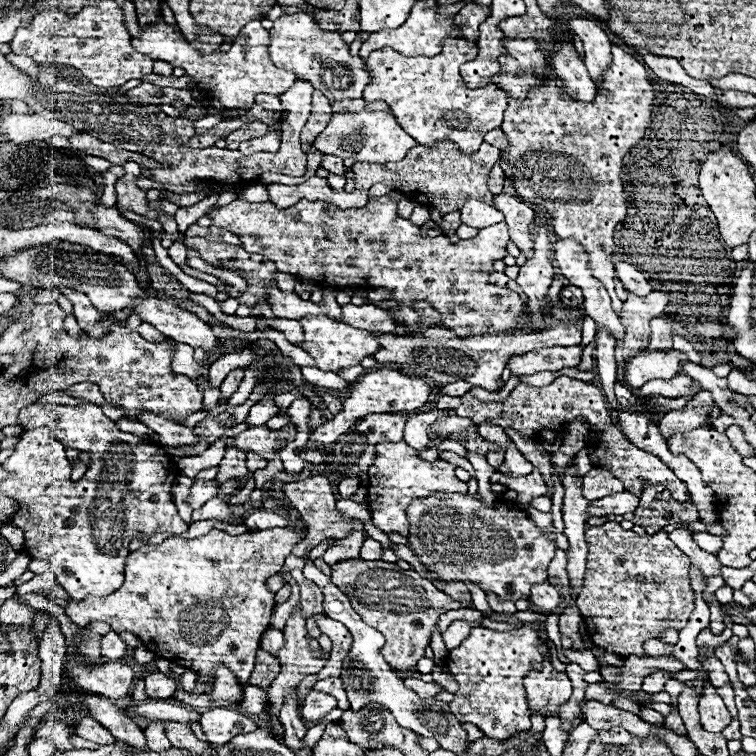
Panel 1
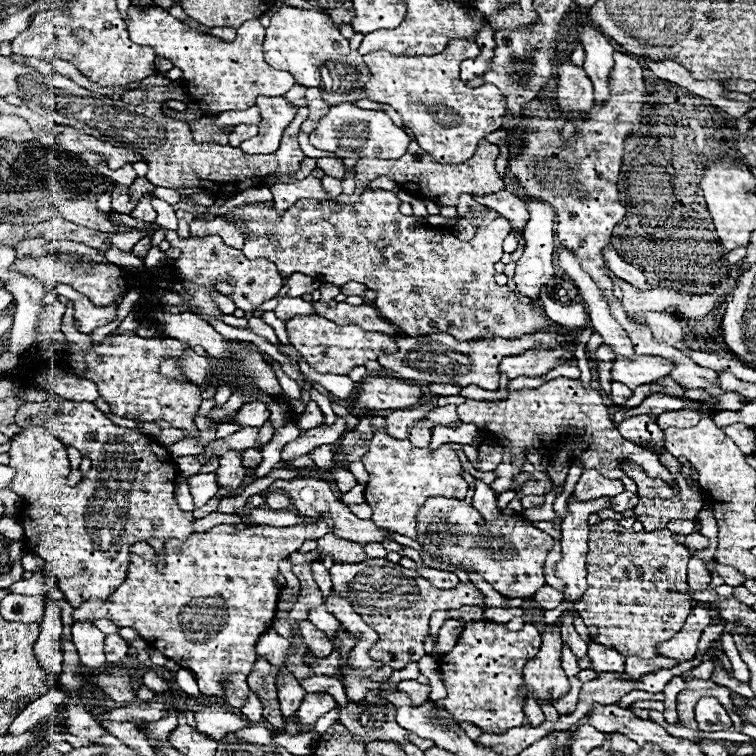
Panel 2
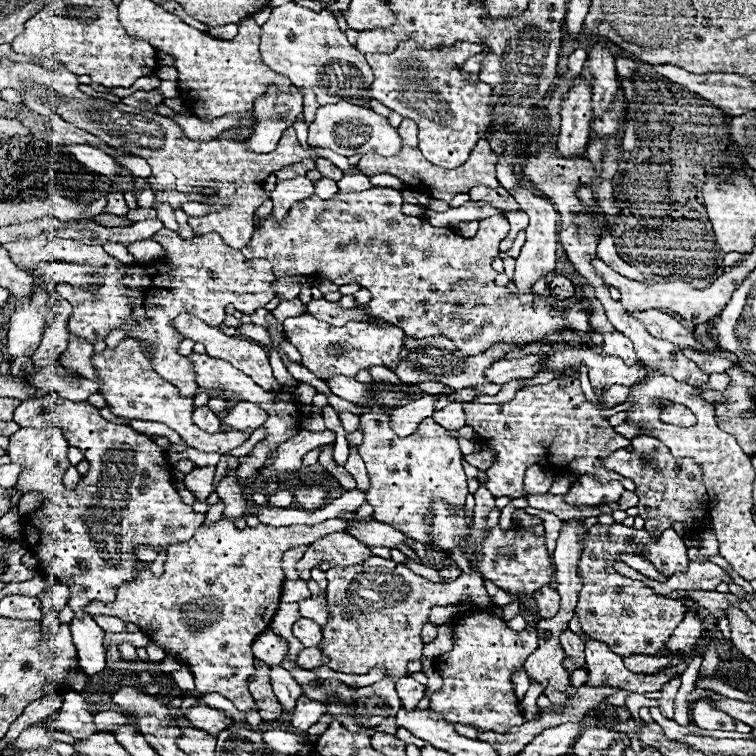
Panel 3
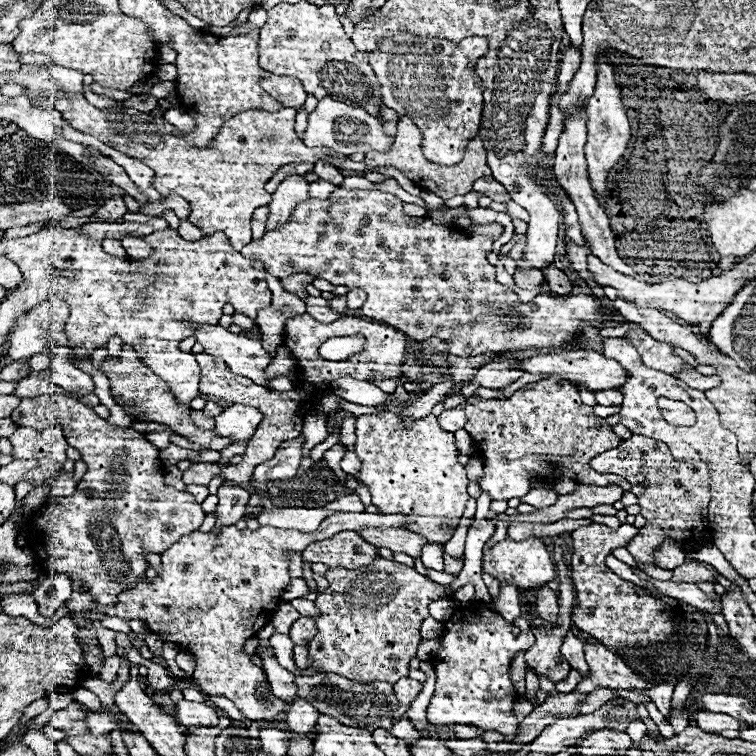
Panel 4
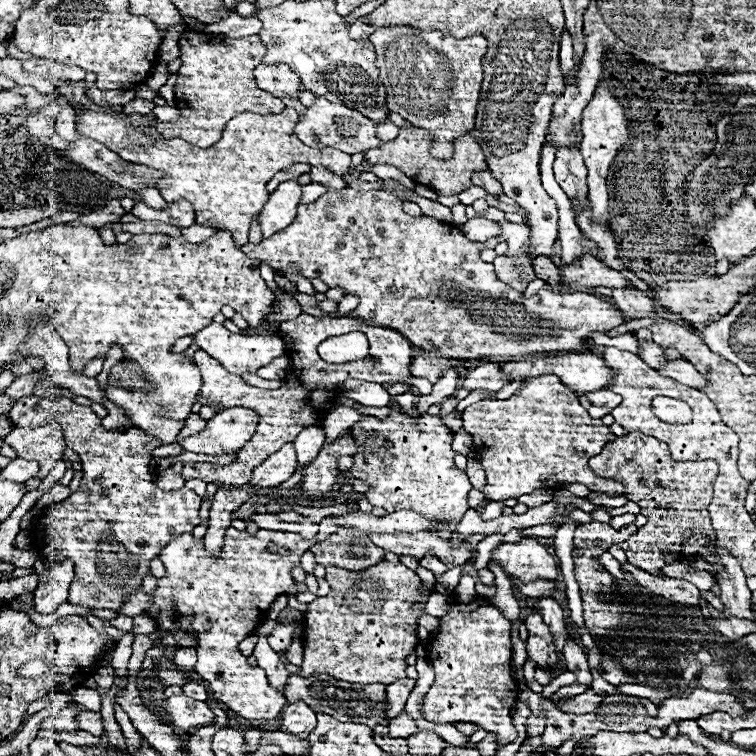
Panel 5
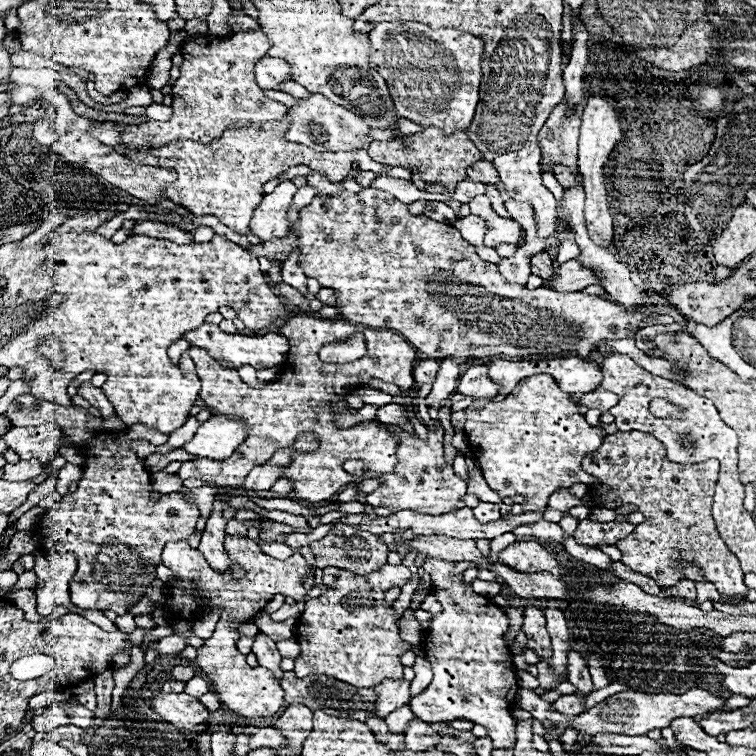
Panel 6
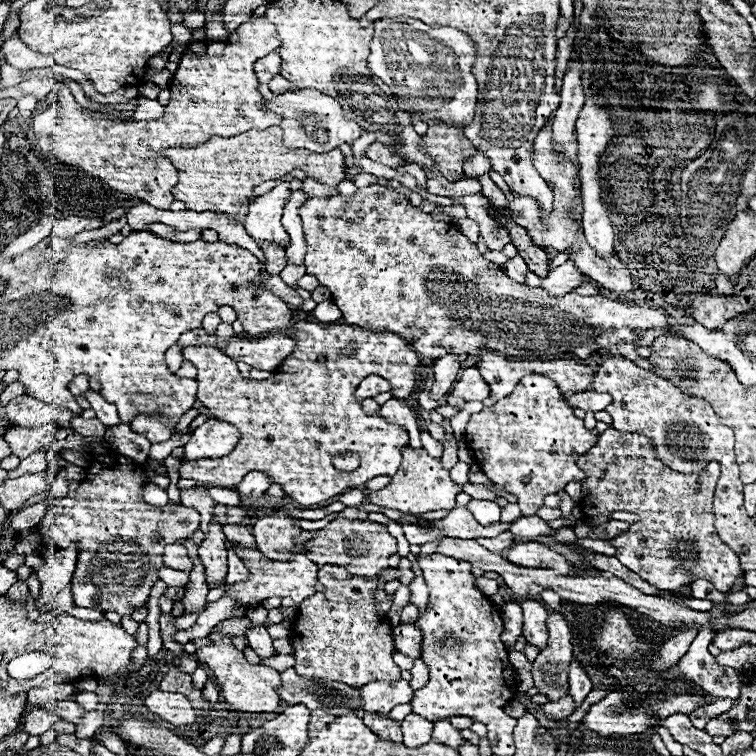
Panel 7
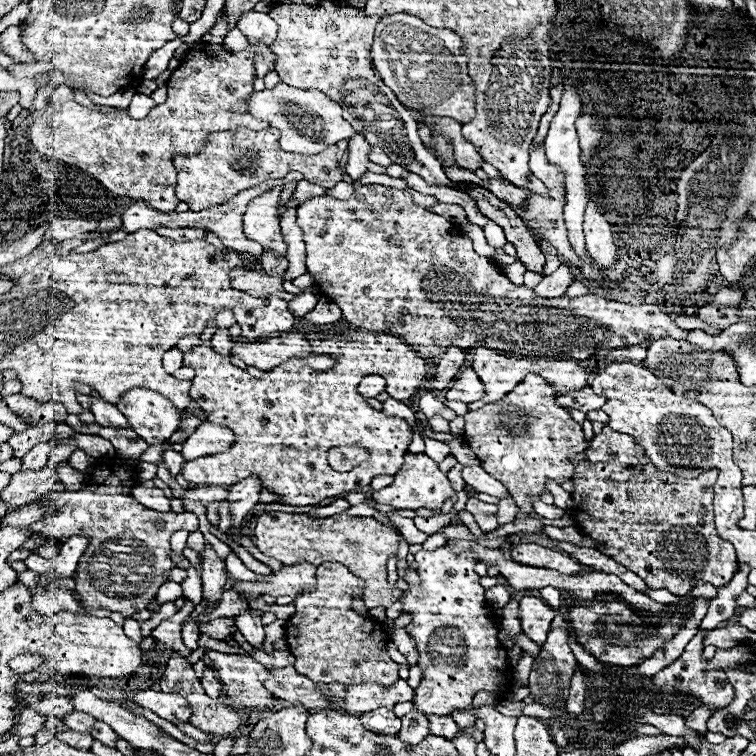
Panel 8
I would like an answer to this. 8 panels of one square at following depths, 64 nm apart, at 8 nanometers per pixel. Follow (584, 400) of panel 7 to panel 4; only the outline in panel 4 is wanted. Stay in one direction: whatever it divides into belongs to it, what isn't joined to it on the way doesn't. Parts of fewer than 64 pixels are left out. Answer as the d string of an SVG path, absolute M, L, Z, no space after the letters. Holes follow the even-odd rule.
M610 388L610 390L596 392L596 398L598 398L598 404L602 404L602 406L620 406L624 396L622 396L620 388Z

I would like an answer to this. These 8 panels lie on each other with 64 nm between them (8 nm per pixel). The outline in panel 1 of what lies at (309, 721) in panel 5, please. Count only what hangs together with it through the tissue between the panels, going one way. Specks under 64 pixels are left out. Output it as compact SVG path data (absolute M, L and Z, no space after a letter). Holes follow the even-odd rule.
M310 690L310 694L304 700L302 706L302 718L306 722L318 722L320 718L324 718L330 710L336 708L336 698L326 694L326 692L318 692L318 690Z

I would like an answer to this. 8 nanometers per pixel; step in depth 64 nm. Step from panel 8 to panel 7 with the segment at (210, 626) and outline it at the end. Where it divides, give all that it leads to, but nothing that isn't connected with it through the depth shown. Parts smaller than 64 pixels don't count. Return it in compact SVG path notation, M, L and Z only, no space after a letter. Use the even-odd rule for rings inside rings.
M232 618L232 620L224 620L224 622L220 622L214 630L220 630L220 632L224 632L224 634L232 634L232 636L244 636L244 634L248 632L250 626L252 626L252 624L250 624L250 620L248 620L246 630L242 630L242 618Z

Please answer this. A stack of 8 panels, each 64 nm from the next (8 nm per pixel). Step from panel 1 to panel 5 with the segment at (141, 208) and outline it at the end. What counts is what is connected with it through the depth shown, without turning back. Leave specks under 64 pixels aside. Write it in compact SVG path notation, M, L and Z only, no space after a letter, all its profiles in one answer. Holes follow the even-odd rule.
M110 200L104 208L96 210L96 212L90 212L90 214L84 214L78 220L74 220L72 224L74 226L78 224L78 226L98 228L98 226L104 226L104 224L110 224L110 222L118 222L124 214L126 214L126 210L120 206L120 200Z

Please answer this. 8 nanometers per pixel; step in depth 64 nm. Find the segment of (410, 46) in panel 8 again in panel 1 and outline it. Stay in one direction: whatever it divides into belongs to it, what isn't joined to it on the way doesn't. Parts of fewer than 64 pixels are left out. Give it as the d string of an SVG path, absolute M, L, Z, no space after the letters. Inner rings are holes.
M446 38L442 52L434 58L428 56L402 56L392 48L376 50L368 56L368 66L374 84L364 90L364 100L384 100L404 130L420 144L430 146L438 140L452 140L464 154L472 154L484 142L486 132L500 128L506 112L506 92L500 88L474 88L470 90L460 76L460 66L474 60L478 48L462 38Z

